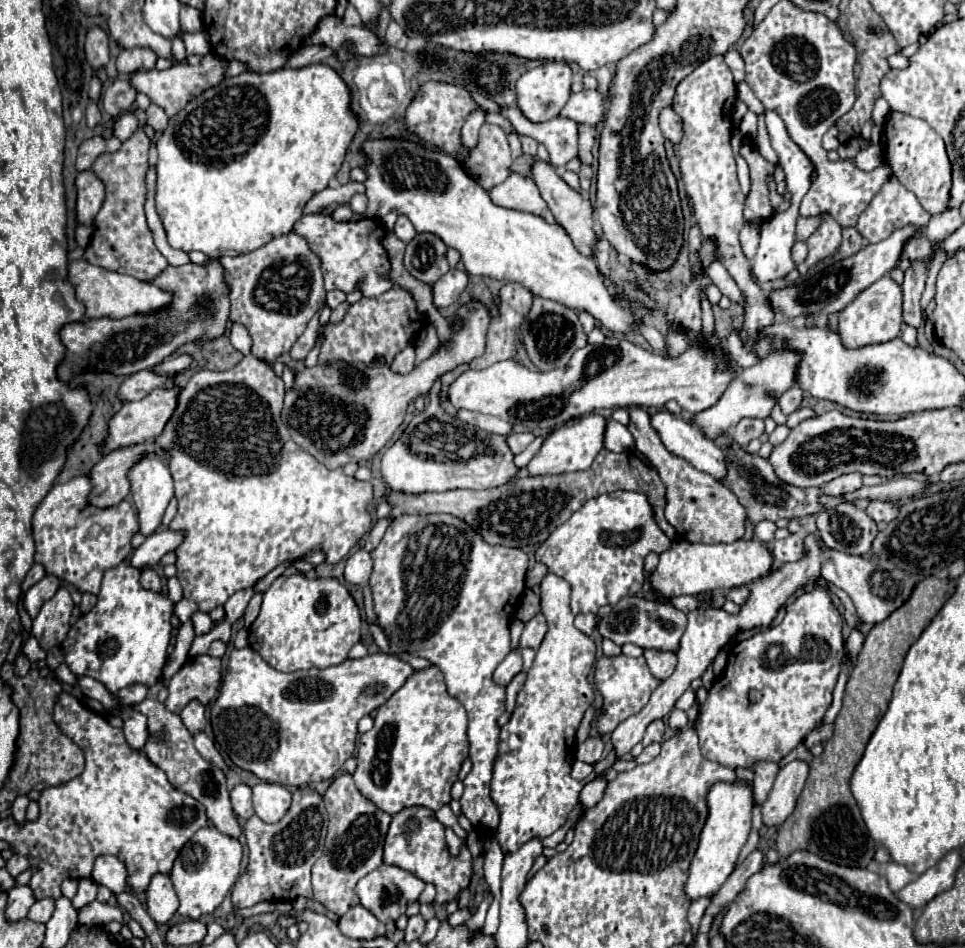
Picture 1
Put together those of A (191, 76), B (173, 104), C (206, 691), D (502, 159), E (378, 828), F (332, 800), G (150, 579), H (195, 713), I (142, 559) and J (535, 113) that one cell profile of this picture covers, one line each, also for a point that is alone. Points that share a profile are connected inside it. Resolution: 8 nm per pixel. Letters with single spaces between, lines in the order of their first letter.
A B
C
D
E F
G
H
I
J

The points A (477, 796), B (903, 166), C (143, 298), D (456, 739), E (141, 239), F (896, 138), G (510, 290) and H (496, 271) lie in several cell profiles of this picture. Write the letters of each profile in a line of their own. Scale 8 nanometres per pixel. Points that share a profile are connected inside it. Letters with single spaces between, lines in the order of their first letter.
A
B F
C
D
E
G
H

